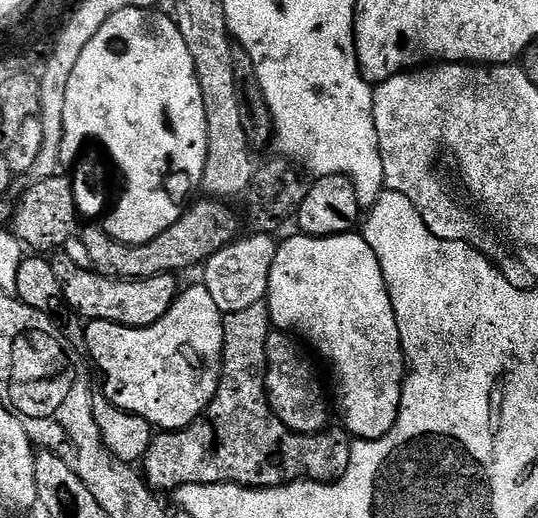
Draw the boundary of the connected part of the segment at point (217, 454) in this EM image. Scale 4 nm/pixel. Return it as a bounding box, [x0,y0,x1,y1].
[140,301,354,492]

